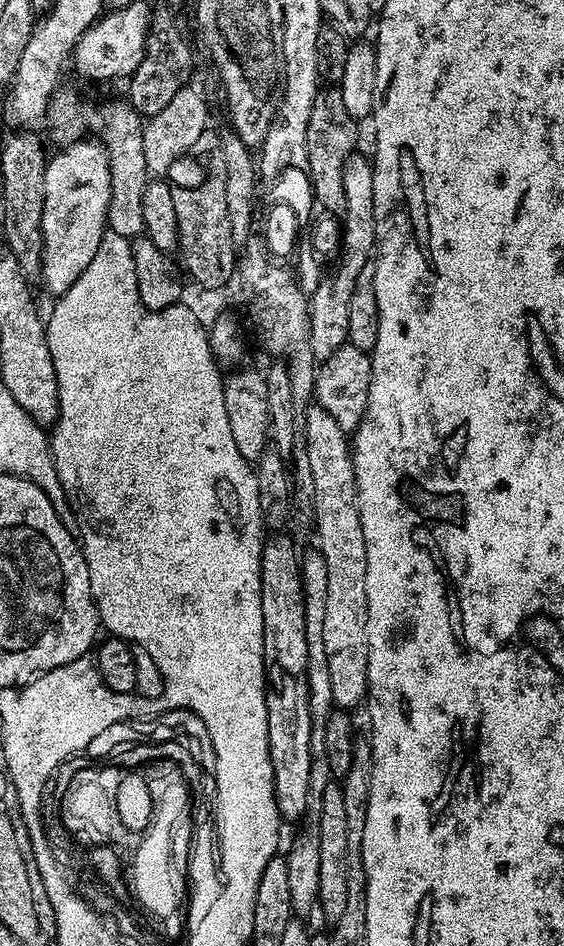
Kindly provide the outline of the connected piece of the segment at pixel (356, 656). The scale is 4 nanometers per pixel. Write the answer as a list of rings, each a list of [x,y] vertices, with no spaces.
[[[319,406],[309,407],[306,414],[306,430],[302,433],[302,444],[304,440],[304,456],[308,459],[308,472],[312,475],[312,512],[316,515],[316,544],[315,547],[322,554],[322,558],[326,562],[326,622],[322,622],[322,647],[326,649],[326,666],[330,670],[330,690],[332,691],[332,702],[337,709],[340,710],[353,710],[365,703],[368,694],[368,643],[366,642],[366,610],[368,609],[368,603],[366,602],[366,538],[362,538],[362,522],[360,521],[360,515],[358,514],[358,502],[356,501],[356,475],[354,474],[354,466],[352,465],[352,449],[350,447],[349,433],[342,430],[342,426],[338,426],[338,422],[334,422],[334,418],[330,418],[330,414],[326,414],[326,410]]]

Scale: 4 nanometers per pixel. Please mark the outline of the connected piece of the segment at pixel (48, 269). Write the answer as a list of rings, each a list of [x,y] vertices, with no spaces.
[[[85,138],[57,152],[46,166],[46,202],[42,206],[42,281],[52,298],[70,290],[82,270],[90,266],[90,258],[98,254],[112,201],[112,171],[103,143]]]

